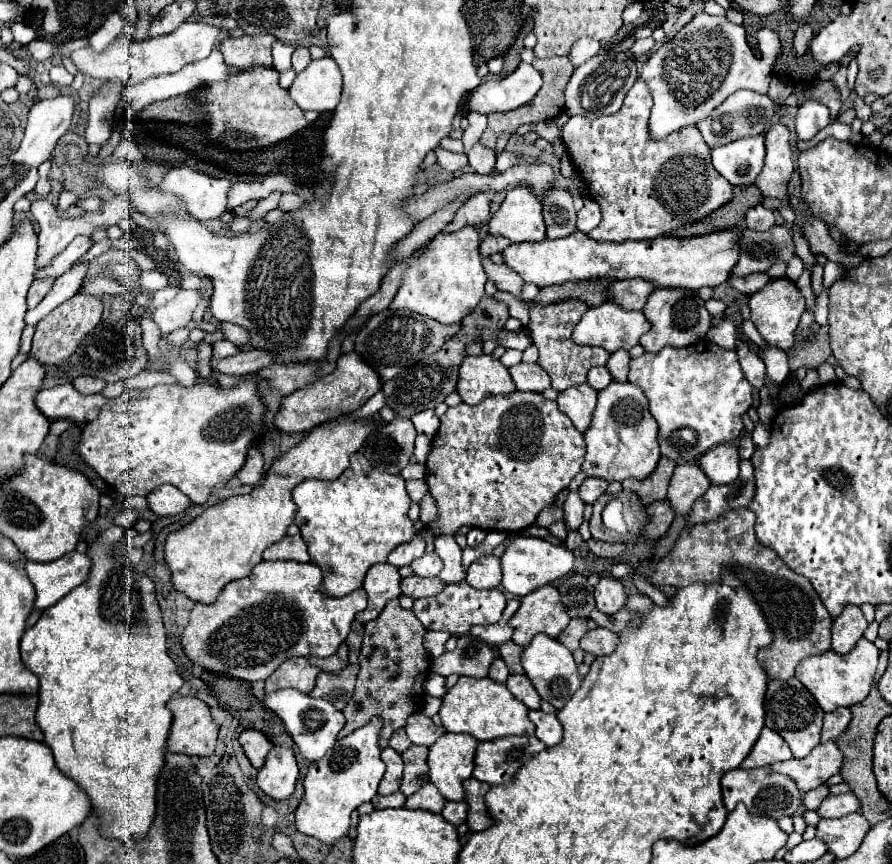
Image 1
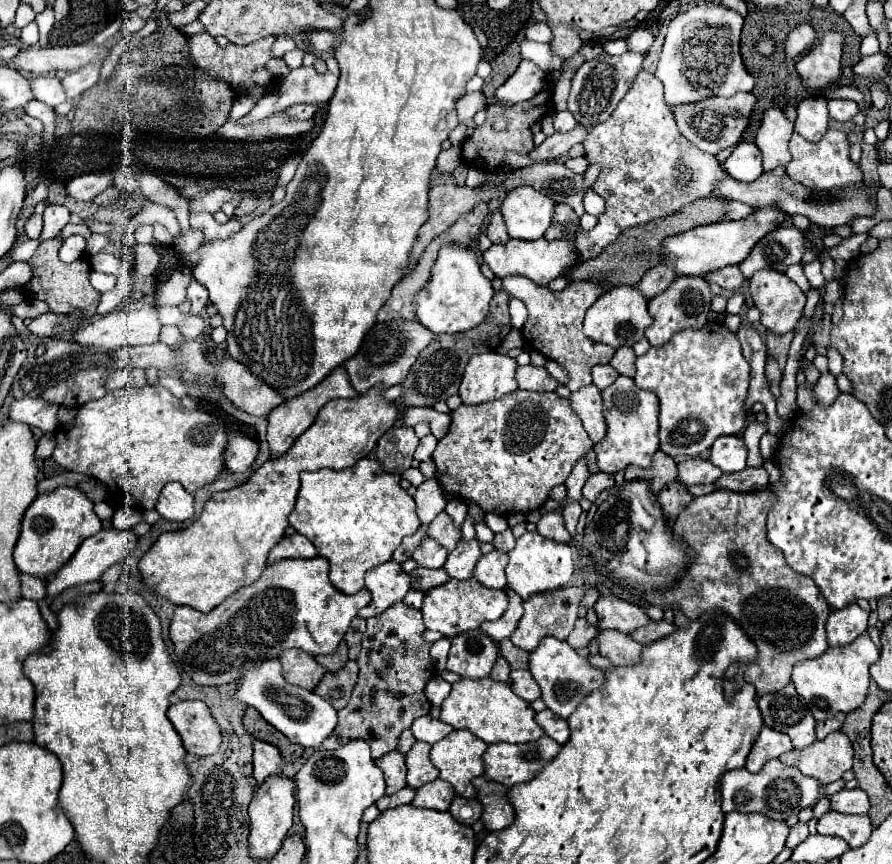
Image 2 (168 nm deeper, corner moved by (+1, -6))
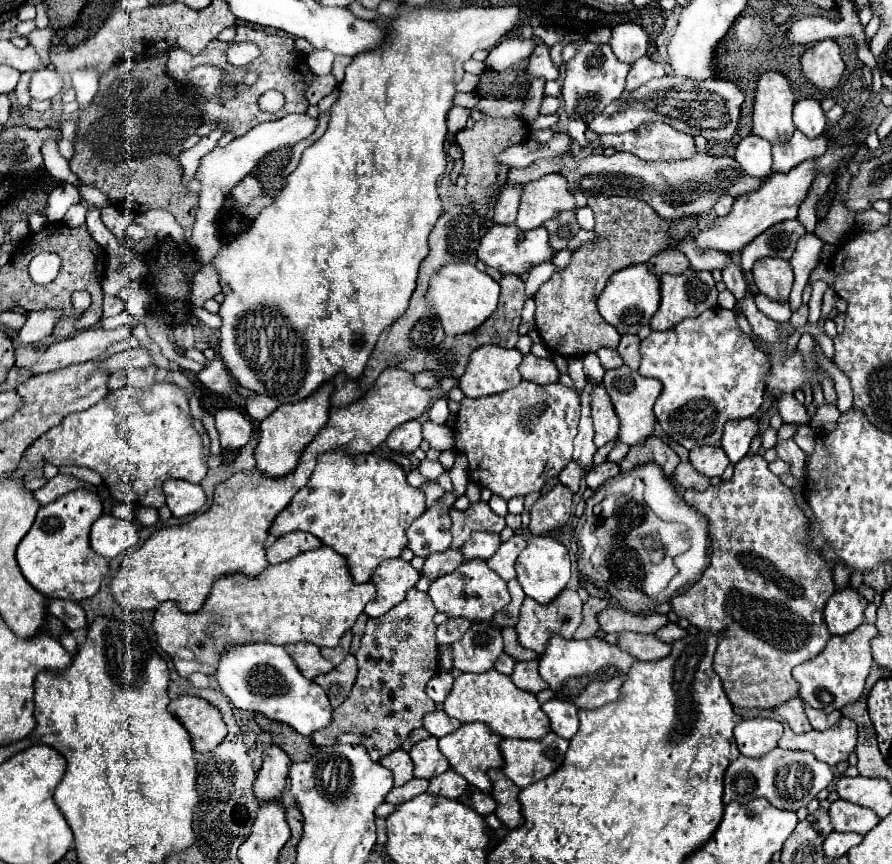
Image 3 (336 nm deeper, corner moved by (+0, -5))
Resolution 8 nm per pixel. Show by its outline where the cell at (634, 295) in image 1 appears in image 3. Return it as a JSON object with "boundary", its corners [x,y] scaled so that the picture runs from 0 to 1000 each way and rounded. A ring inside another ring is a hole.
{"boundary":[[[744,288],[726,302],[726,309],[729,309],[729,316],[733,316],[738,321],[744,318],[744,316],[760,318],[760,316],[767,316],[774,309],[774,302],[760,288]]]}

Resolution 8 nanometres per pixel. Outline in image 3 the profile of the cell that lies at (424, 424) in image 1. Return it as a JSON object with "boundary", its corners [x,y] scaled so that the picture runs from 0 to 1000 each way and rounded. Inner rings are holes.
{"boundary":[[[478,487],[473,492],[473,501],[475,501],[475,508],[487,517],[487,520],[507,520],[509,517],[509,499],[507,494],[502,492],[489,492],[484,487]]]}

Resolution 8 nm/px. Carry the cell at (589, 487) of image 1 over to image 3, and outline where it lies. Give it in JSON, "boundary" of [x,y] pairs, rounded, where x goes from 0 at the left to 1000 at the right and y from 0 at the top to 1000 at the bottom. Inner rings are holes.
{"boundary":[[[679,534],[679,536],[675,536],[675,538],[670,538],[670,541],[664,541],[664,543],[659,545],[659,550],[657,550],[657,559],[659,559],[661,566],[670,566],[677,557],[691,552],[693,547],[695,547],[693,536]]]}

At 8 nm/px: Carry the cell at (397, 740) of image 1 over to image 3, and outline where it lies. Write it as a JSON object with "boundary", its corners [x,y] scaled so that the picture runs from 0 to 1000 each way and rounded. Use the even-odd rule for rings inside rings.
{"boundary":[[[471,841],[471,844],[464,844],[464,846],[460,848],[460,853],[453,858],[451,867],[453,867],[453,869],[460,869],[464,860],[469,860],[469,858],[473,858],[473,855],[478,855],[478,853],[482,853],[482,848],[480,848],[478,844],[473,844],[473,841]]]}

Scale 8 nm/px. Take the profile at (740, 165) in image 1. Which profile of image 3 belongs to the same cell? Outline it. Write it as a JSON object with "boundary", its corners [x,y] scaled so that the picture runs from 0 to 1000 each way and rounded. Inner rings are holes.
{"boundary":[[[850,156],[834,159],[825,170],[823,184],[843,205],[861,205],[865,200],[865,168]]]}

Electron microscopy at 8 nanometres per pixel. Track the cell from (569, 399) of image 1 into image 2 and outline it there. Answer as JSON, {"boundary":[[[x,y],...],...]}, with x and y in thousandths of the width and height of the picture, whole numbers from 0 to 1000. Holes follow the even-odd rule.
{"boundary":[[[665,444],[654,447],[651,451],[642,454],[638,461],[640,475],[651,484],[656,500],[665,509],[665,514],[674,512],[680,493],[676,484],[676,472],[674,472],[674,451],[667,449]]]}

